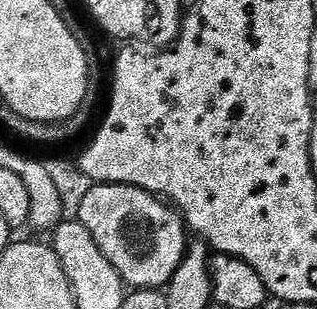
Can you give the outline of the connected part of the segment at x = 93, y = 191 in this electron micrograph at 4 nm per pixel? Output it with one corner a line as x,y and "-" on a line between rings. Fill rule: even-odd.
94,183
78,205
77,220
96,239
104,259
116,267
123,282
135,290
161,290
169,285
176,267
186,258
188,230
181,213
173,204
131,185

